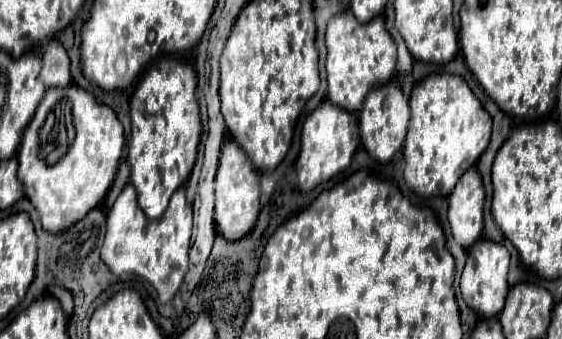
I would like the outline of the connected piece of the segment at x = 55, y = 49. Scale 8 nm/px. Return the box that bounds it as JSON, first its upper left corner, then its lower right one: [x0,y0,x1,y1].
[41,40,71,88]

